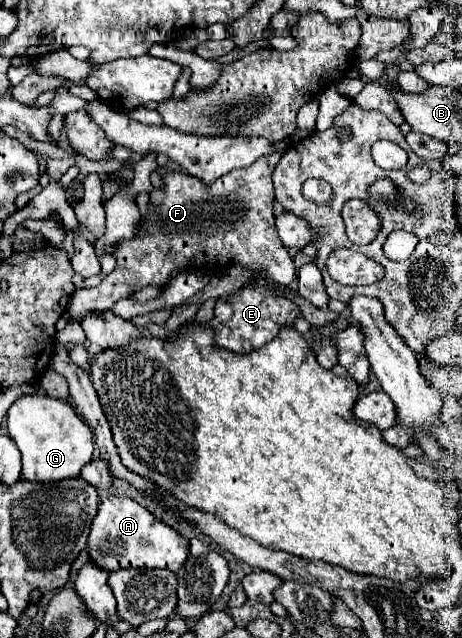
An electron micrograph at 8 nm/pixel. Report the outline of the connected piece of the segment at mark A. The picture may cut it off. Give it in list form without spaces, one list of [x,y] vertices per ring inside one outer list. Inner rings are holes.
[[[113,495],[99,503],[87,545],[89,557],[107,571],[117,571],[123,567],[161,567],[179,571],[189,555],[189,539],[181,537],[177,531],[155,519],[145,507],[125,495]]]

